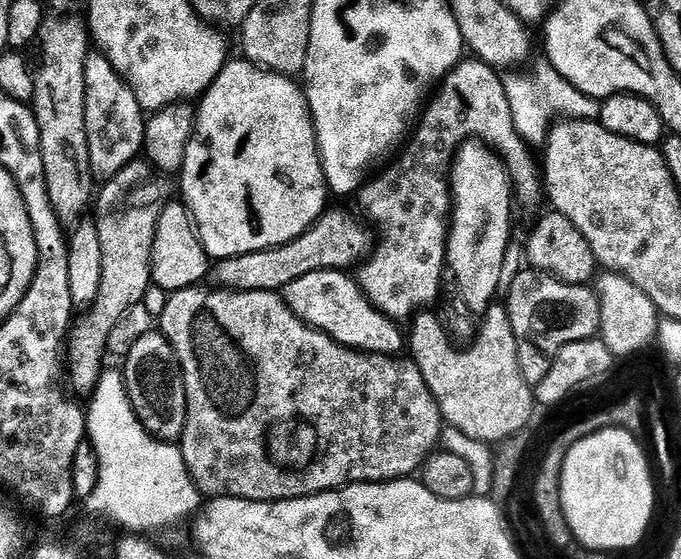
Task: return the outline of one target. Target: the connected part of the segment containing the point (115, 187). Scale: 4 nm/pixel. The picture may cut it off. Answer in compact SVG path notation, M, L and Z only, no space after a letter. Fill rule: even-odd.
M136 158L99 189L100 209L96 212L95 225L96 237L100 239L98 281L102 286L101 293L111 307L125 305L132 308L135 304L137 307L143 301L148 286L152 284L152 243L160 217L160 208L155 200L165 199L156 179L156 169L143 159ZM107 224L112 227L112 237L108 237L104 229Z

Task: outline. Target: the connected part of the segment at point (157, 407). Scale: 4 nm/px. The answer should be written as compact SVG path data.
M149 330L138 337L132 344L132 349L123 357L122 363L124 363L124 368L122 367L124 388L128 391L132 413L138 417L140 424L157 440L179 441L186 426L188 403L180 363L164 333Z

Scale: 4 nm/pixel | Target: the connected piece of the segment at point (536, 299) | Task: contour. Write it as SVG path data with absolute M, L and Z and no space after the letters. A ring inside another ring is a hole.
M520 272L508 288L506 307L517 337L529 340L540 352L554 354L570 342L591 340L600 330L600 297L595 287L567 284L547 272Z

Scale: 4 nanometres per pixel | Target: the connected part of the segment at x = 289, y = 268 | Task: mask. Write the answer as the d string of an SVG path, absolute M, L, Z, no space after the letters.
M328 210L302 235L282 246L215 261L210 268L210 280L220 290L275 293L300 276L314 271L348 270L351 264L359 265L365 256L364 234L357 222L344 212Z

